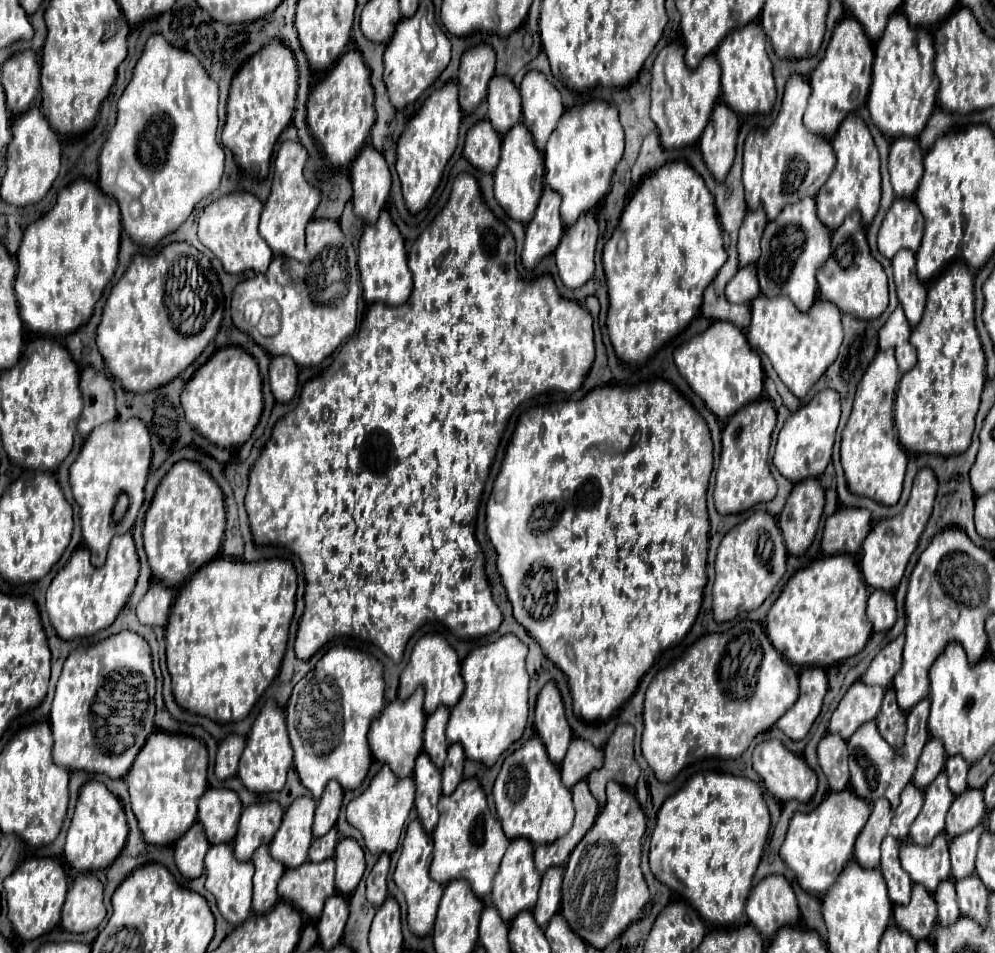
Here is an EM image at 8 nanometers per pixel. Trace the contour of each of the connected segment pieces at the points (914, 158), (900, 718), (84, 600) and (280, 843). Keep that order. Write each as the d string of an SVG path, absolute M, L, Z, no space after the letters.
M897 138L891 144L889 174L895 196L913 198L923 174L923 152L915 138Z
M889 688L885 692L885 698L883 698L883 706L881 706L881 712L877 714L875 722L877 722L877 728L879 728L879 734L891 744L899 744L903 740L903 734L905 734L905 712L899 710L897 706L897 700L895 700L895 692Z
M131 534L113 538L107 554L107 562L95 568L89 560L89 550L79 548L73 552L71 560L59 570L47 590L47 612L59 638L71 640L77 636L91 636L113 624L127 598L131 596L139 574L139 558L135 554L135 544Z
M299 796L285 812L281 828L277 830L271 842L271 854L287 868L301 866L307 860L307 850L313 842L311 826L313 826L315 800L311 796Z

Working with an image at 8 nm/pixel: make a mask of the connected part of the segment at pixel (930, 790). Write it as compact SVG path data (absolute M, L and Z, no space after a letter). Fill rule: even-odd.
M941 772L923 792L925 804L921 814L911 826L909 840L919 846L929 846L937 834L943 834L945 830L945 814L951 808L955 794L949 790L947 774Z

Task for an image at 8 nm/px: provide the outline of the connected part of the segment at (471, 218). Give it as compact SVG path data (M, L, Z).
M459 174L457 180L453 182L453 190L447 206L437 214L433 224L411 246L409 268L413 272L415 292L411 294L407 304L403 306L373 304L367 310L357 338L349 340L343 346L341 354L321 376L305 382L297 408L275 424L269 442L265 444L263 452L259 454L249 474L245 508L249 514L253 544L287 546L303 562L307 588L305 588L305 612L301 616L297 640L295 640L295 656L299 660L309 660L325 642L329 642L335 636L355 634L371 640L393 662L399 662L407 640L427 620L443 622L457 638L485 636L499 628L501 610L493 600L485 576L485 558L475 540L473 526L477 516L477 504L485 480L489 476L491 462L499 448L501 434L513 410L523 400L549 390L563 390L563 392L579 390L595 360L593 316L577 302L561 298L549 274L545 278L537 278L535 282L525 282L517 276L513 234L485 206L479 184L471 174Z

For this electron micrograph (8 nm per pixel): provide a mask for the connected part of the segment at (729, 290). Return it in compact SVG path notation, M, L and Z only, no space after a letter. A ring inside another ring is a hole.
M755 266L739 268L739 272L731 278L729 286L725 288L725 294L733 304L749 304L753 298L757 298L761 292Z

